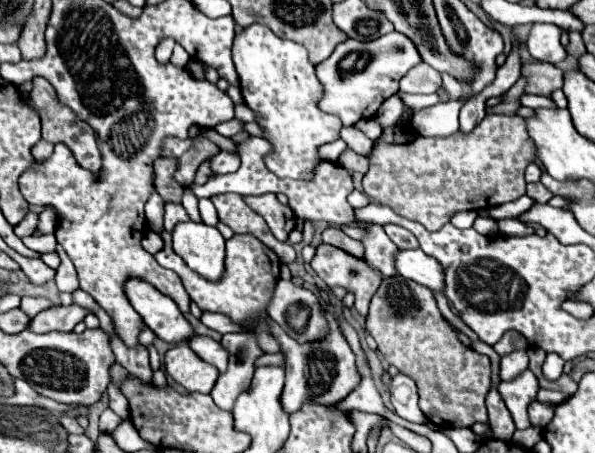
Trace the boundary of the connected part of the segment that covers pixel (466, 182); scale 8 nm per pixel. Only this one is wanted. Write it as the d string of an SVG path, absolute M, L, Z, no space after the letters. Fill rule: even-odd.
M486 115L484 121L470 131L470 135L462 135L460 131L452 137L418 137L414 143L386 143L378 139L370 153L370 169L364 175L364 193L382 205L388 205L398 215L422 223L426 229L440 229L452 217L452 213L462 209L486 209L494 205L502 205L514 201L526 193L524 169L536 161L536 147L530 141L526 129L526 119L520 115Z

